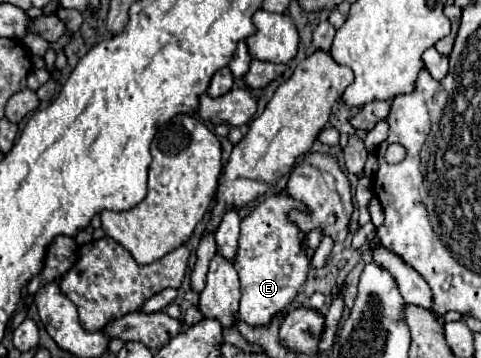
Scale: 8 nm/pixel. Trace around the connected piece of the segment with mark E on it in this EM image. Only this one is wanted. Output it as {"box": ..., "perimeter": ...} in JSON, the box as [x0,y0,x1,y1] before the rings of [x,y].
{"box":[234,193,310,327],"perimeter":[[[286,193],[266,197],[242,223],[240,223],[240,245],[234,267],[240,275],[240,311],[238,319],[252,325],[264,327],[270,321],[288,311],[292,299],[298,295],[306,281],[310,261],[300,247],[300,231],[288,221],[288,211],[298,207]]]}

